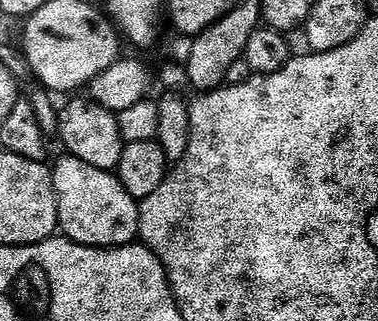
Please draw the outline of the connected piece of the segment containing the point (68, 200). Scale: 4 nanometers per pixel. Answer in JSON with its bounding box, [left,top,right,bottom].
[53,155,139,249]

